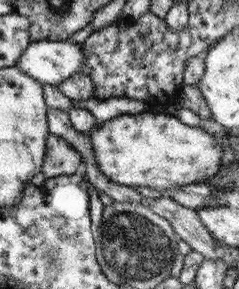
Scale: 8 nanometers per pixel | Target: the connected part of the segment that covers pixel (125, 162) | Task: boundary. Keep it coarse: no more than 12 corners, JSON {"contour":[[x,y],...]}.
{"contour":[[122,114],[90,136],[101,174],[163,194],[206,182],[210,129]]}

